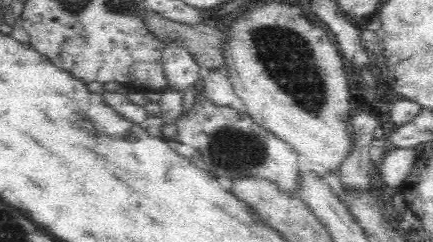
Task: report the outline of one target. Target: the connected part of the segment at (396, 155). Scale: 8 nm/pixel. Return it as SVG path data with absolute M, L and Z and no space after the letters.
M389 148L378 166L381 180L391 189L401 188L403 181L413 170L417 155L413 149Z

